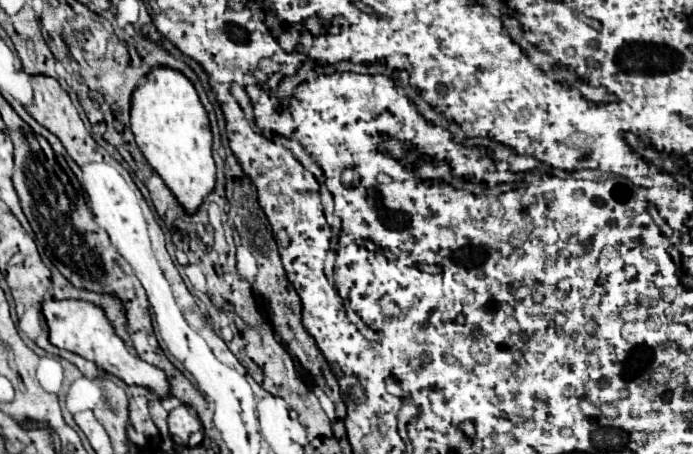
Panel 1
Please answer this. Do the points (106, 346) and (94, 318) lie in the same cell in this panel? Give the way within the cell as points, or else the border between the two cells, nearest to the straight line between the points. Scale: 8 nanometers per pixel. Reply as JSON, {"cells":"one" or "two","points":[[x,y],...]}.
{"cells":"one","points":[[91,333]]}

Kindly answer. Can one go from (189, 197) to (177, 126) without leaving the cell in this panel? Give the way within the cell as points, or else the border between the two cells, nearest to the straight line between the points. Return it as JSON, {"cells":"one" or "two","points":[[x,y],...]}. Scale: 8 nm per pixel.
{"cells":"one","points":[[189,189]]}

